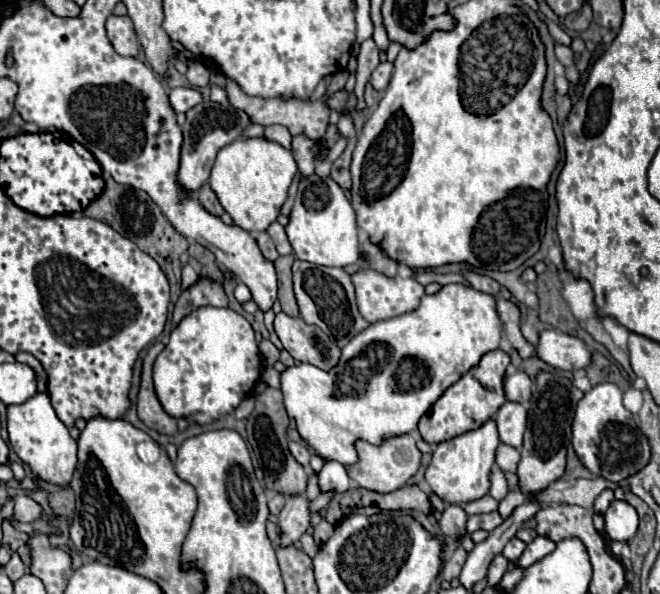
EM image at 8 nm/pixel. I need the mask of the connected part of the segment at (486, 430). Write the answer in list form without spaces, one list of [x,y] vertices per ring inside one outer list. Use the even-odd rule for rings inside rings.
[[[486,420],[480,428],[468,430],[460,436],[436,444],[432,460],[426,468],[426,482],[432,492],[436,492],[444,502],[464,504],[488,494],[490,488],[490,470],[494,464],[494,452],[500,444],[496,420]]]

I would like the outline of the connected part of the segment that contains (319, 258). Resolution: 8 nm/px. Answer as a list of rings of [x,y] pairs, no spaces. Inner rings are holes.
[[[316,174],[304,176],[298,184],[298,194],[290,212],[290,220],[284,226],[288,240],[294,248],[298,260],[306,260],[318,266],[346,266],[360,258],[358,246],[358,224],[356,212],[350,206],[344,190],[328,176],[320,178]]]

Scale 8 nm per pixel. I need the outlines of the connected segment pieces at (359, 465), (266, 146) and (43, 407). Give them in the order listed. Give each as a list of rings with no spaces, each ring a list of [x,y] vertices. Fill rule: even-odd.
[[[402,434],[402,436],[392,436],[392,438],[384,438],[382,444],[374,446],[366,440],[356,440],[356,452],[358,452],[358,462],[356,464],[348,464],[344,466],[348,476],[352,480],[356,480],[358,486],[366,488],[366,490],[374,490],[374,492],[394,492],[398,488],[402,488],[406,484],[406,480],[410,476],[416,474],[418,466],[420,466],[420,450],[416,448],[416,442],[412,438],[412,434]]]
[[[242,138],[226,144],[216,158],[212,168],[210,186],[216,192],[222,208],[234,218],[234,224],[248,230],[260,232],[278,218],[282,204],[288,198],[290,182],[296,174],[296,160],[290,150],[278,142],[260,138]]]
[[[38,392],[24,404],[8,406],[8,434],[14,452],[32,468],[34,474],[52,484],[68,486],[78,462],[78,444],[68,434],[68,428],[58,420],[48,394]]]

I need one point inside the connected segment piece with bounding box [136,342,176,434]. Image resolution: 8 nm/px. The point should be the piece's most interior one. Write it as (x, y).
(150, 411)

